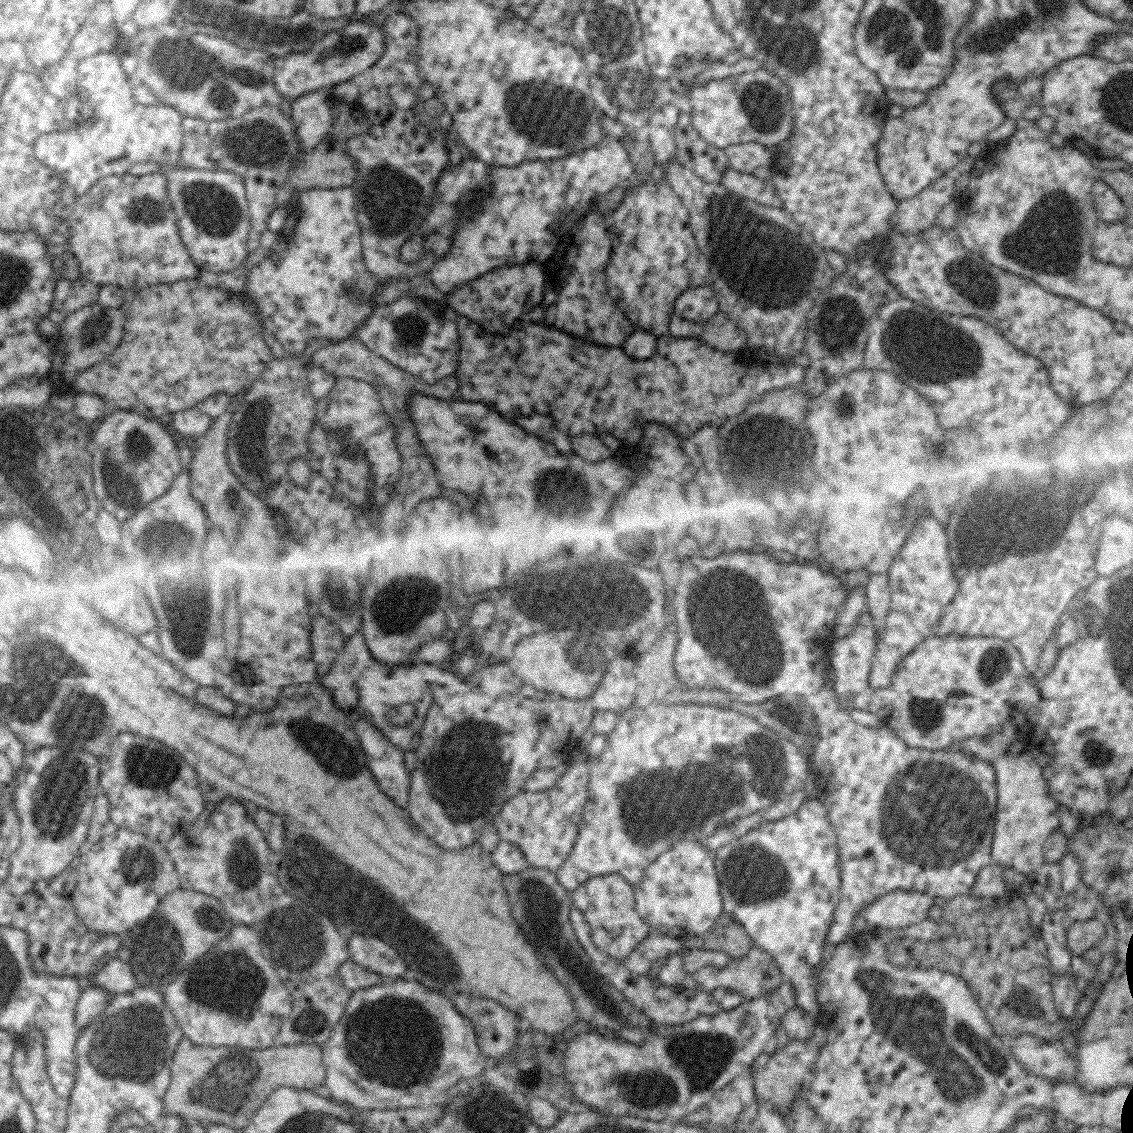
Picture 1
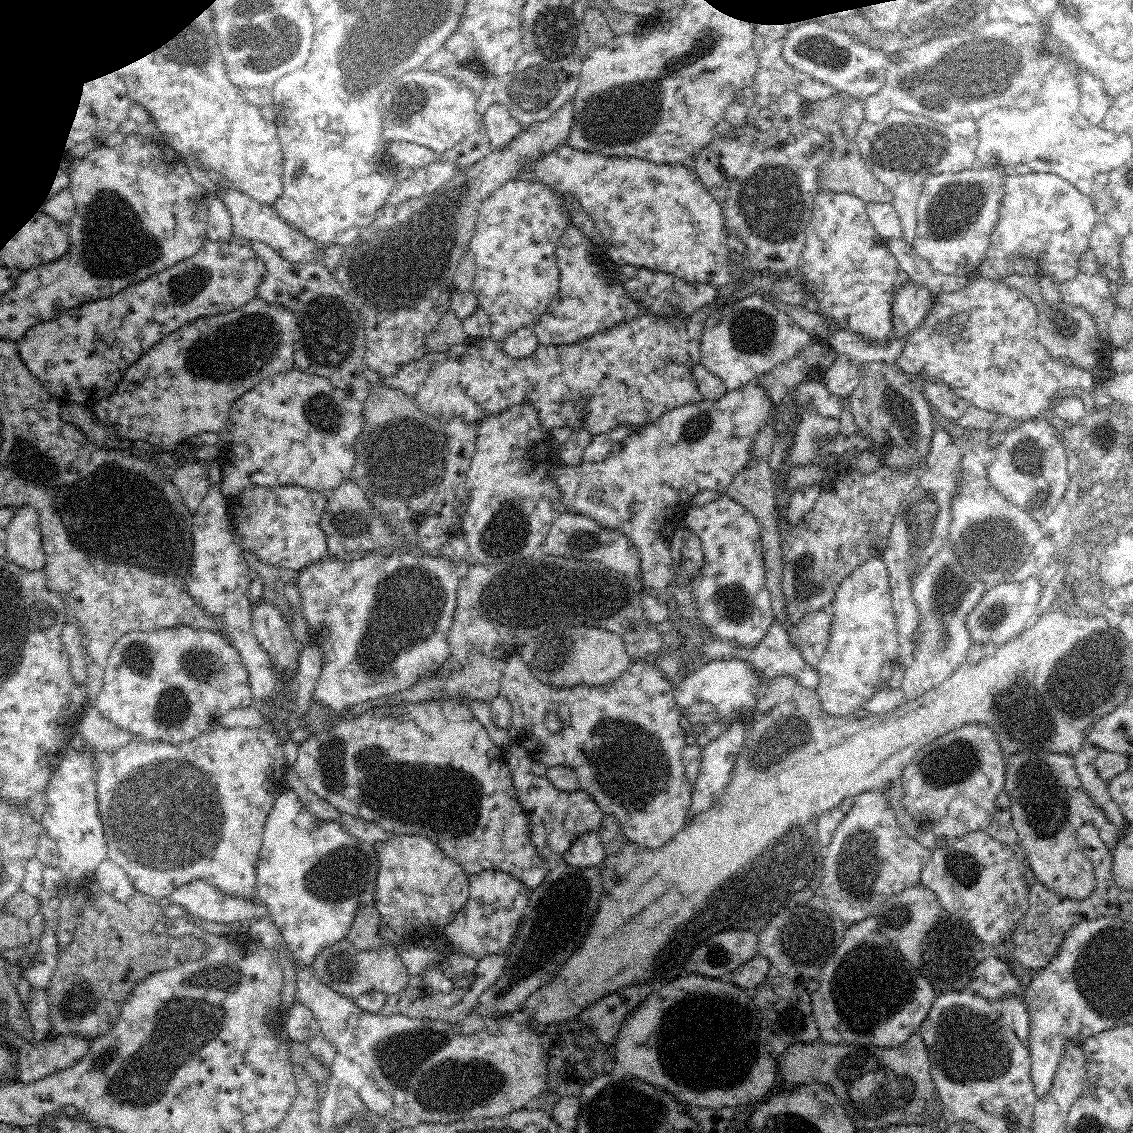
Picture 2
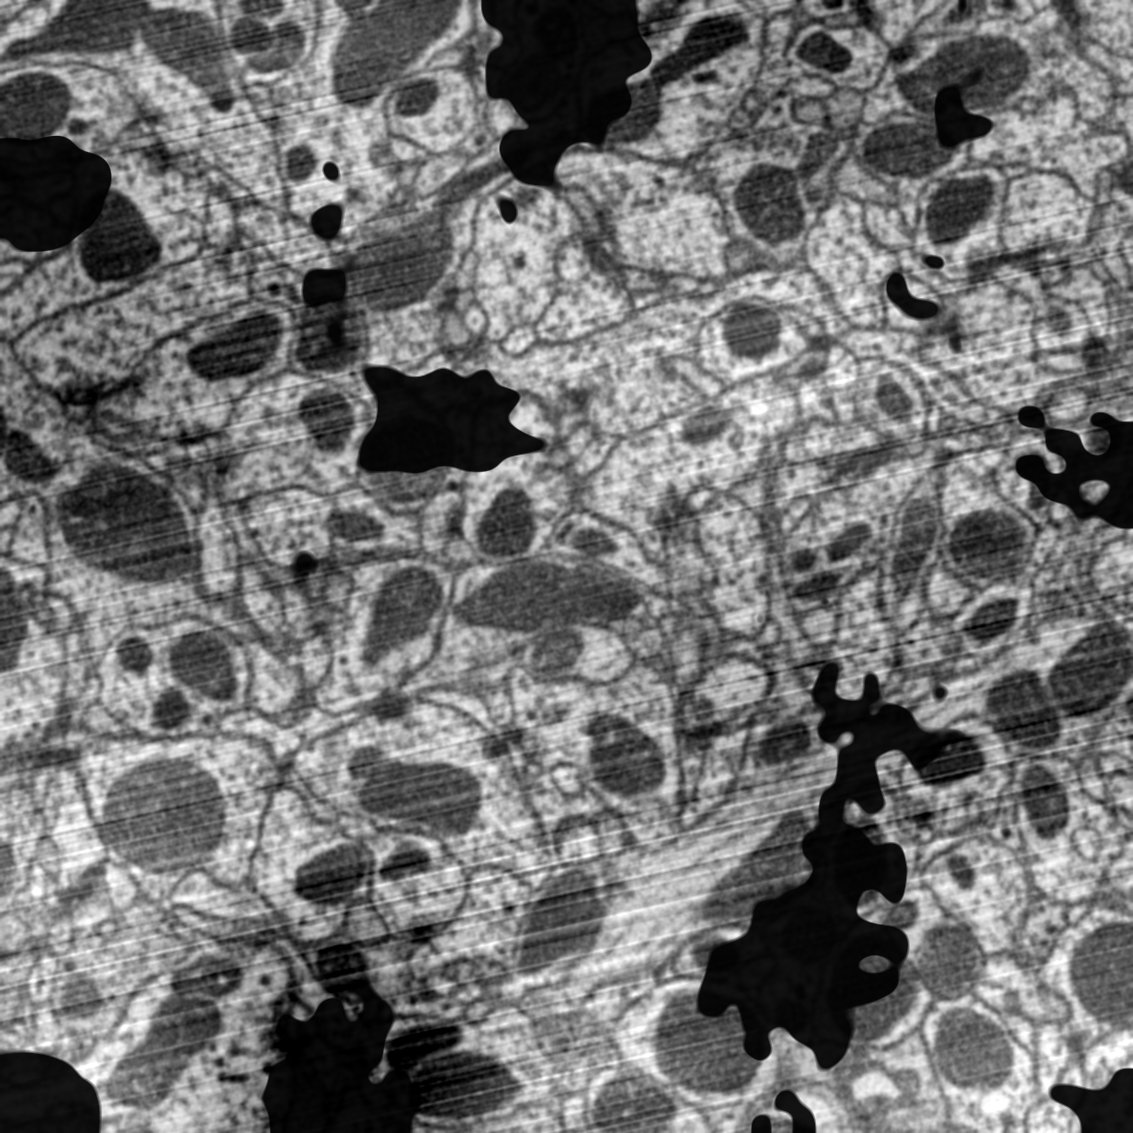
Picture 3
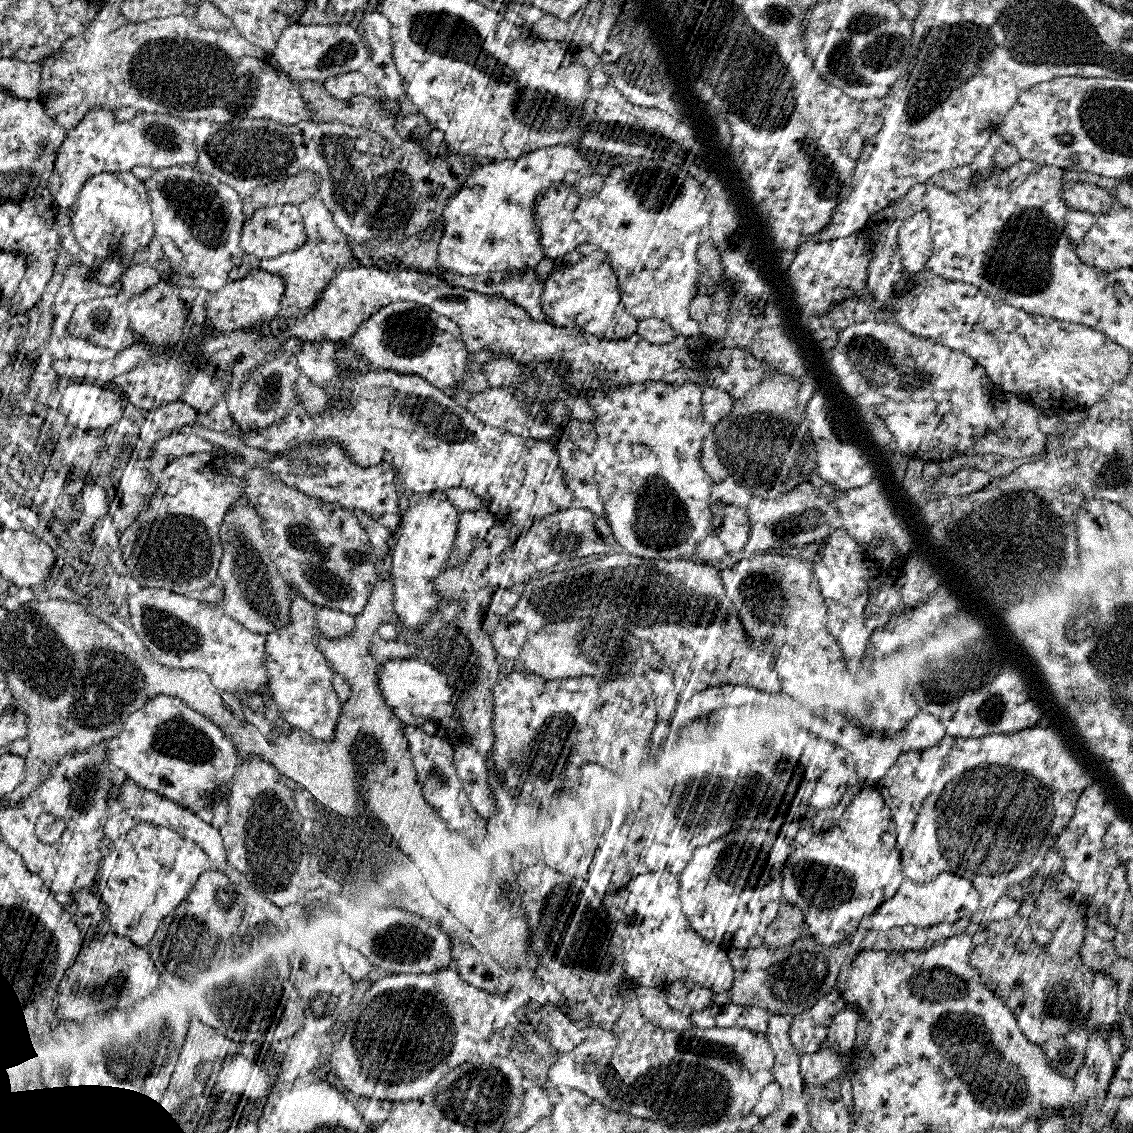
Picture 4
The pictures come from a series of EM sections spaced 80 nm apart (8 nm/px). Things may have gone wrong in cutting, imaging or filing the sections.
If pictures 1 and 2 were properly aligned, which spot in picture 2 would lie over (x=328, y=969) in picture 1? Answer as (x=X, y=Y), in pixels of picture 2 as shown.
(x=772, y=968)

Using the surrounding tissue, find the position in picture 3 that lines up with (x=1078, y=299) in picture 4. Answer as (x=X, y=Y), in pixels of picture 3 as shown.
(x=62, y=286)

